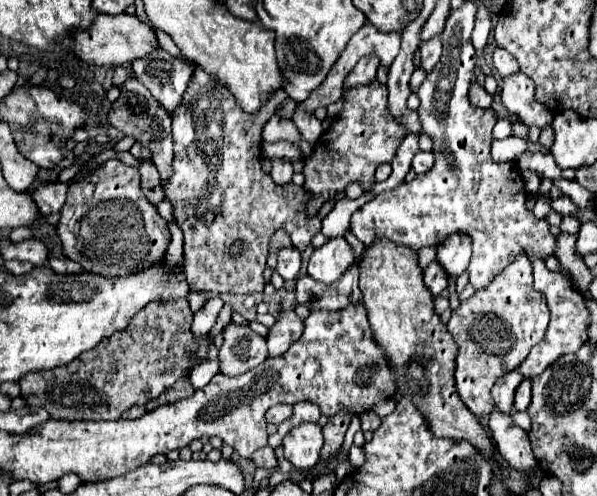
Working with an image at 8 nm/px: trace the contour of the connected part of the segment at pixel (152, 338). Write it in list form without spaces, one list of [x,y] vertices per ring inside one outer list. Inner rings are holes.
[[[176,298],[174,302],[152,302],[142,308],[130,322],[128,330],[112,334],[102,340],[94,350],[80,354],[74,362],[66,366],[56,366],[54,370],[26,374],[22,378],[22,398],[30,406],[48,404],[50,418],[56,420],[118,420],[124,410],[132,406],[142,406],[154,398],[158,398],[164,390],[168,390],[178,378],[188,376],[196,364],[202,364],[208,358],[210,336],[196,338],[190,330],[192,326],[192,310],[186,298]]]

